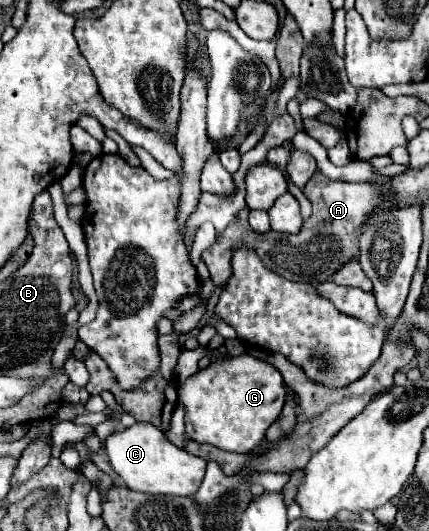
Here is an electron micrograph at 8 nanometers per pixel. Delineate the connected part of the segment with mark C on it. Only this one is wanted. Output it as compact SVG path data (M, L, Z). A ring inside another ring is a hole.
M135 422L131 428L113 432L105 438L105 452L109 456L111 468L121 476L127 488L147 494L169 494L169 496L193 496L205 476L207 462L193 456L173 442L149 422Z

